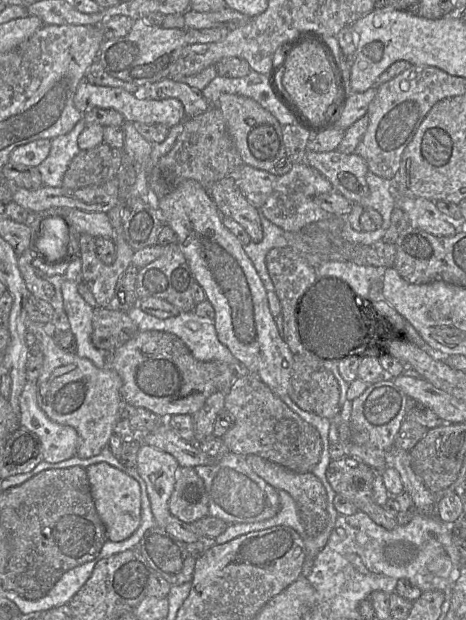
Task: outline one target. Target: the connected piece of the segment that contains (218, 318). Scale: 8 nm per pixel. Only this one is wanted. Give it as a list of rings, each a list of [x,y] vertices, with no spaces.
[[[188,179],[182,181],[175,190],[166,196],[160,198],[158,200],[158,213],[164,224],[169,225],[173,231],[178,236],[178,244],[186,258],[186,261],[194,275],[196,281],[203,288],[207,300],[214,308],[215,318],[214,318],[214,326],[216,329],[216,334],[219,341],[228,348],[228,350],[232,353],[232,355],[253,375],[257,376],[265,385],[267,385],[270,390],[278,397],[282,397],[284,395],[289,395],[289,384],[292,377],[292,368],[293,368],[293,356],[292,353],[280,336],[275,320],[270,312],[268,299],[267,299],[267,290],[265,289],[252,261],[247,256],[244,251],[244,246],[239,241],[239,239],[231,233],[222,223],[222,215],[220,214],[218,208],[213,202],[209,192],[197,181]]]

